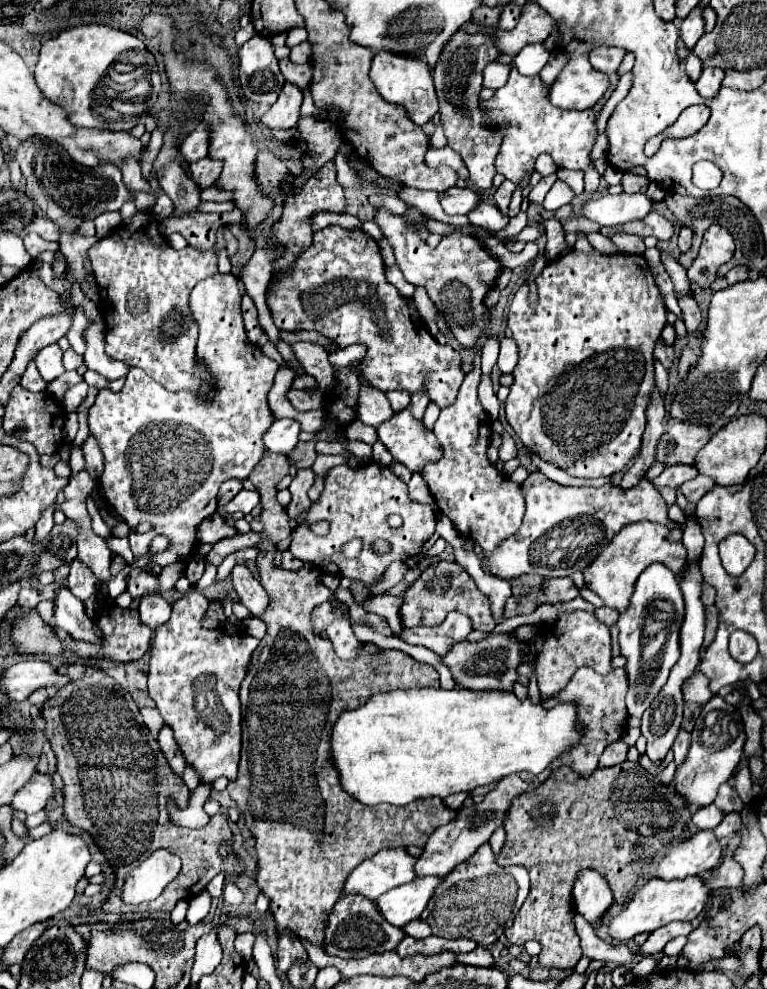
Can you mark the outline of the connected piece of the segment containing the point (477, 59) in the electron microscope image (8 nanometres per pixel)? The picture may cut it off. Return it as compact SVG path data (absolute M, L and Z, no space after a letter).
M464 28L452 36L448 42L448 48L444 48L440 56L440 64L432 70L436 94L440 100L440 122L444 126L444 134L448 138L448 146L456 150L468 172L470 180L478 190L488 190L492 186L492 178L496 174L494 158L500 148L500 136L496 132L482 128L484 112L480 112L480 90L482 90L482 70L486 64L490 64L498 56L498 48L494 48L490 34L468 34Z

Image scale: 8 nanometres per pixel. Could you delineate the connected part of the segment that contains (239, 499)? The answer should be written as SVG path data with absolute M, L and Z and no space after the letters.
M240 490L226 506L222 506L220 508L220 514L222 516L232 516L232 514L250 514L252 512L252 508L256 506L260 502L260 494L254 490L254 492L250 492L250 490Z

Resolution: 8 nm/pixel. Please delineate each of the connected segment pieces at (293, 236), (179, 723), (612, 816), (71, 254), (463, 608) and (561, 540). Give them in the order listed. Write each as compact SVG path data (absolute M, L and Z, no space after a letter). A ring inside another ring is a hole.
M326 162L306 184L298 194L292 194L292 186L286 184L282 186L282 194L286 196L284 202L284 214L282 218L276 222L274 226L274 238L272 242L282 242L286 244L286 254L276 260L274 264L274 276L276 272L280 272L280 268L286 268L288 264L292 264L292 256L296 256L296 252L302 252L302 248L308 248L308 244L312 242L312 230L310 230L310 220L316 212L320 210L328 210L328 212L344 212L346 202L344 202L344 190L336 180L336 166L334 162Z
M192 590L182 600L172 606L172 616L166 624L154 630L154 642L150 650L150 672L148 672L148 690L156 708L160 710L164 724L172 728L174 740L184 754L186 766L198 772L200 782L214 782L218 776L236 780L238 760L240 760L240 700L238 688L248 670L248 660L252 650L258 646L258 640L236 630L228 634L224 628L204 630L201 620L210 602L200 592ZM210 694L214 694L222 708L210 708Z
M622 762L610 768L596 768L588 778L580 778L570 766L560 766L552 772L552 776L540 784L532 792L524 792L516 796L506 812L504 830L506 842L502 850L496 854L496 862L500 866L522 864L530 872L530 894L522 908L518 910L514 924L506 928L506 940L510 944L522 946L526 940L538 940L542 944L542 952L538 962L548 968L570 970L582 958L580 938L574 930L572 920L572 880L580 868L596 868L602 872L614 892L614 900L624 906L636 878L644 864L654 858L656 852L662 852L674 838L680 838L692 812L676 800L676 792L670 786L662 786L656 782L656 776L646 772L638 762ZM638 830L656 830L654 834L640 834Z
M30 136L22 140L14 150L14 160L20 164L22 176L26 180L24 192L30 196L30 200L40 208L42 216L52 220L60 226L60 252L66 256L68 266L76 272L76 280L84 280L90 272L90 264L86 258L88 248L96 242L96 238L86 238L78 234L78 226L84 220L92 220L102 212L108 210L120 210L120 206L132 196L136 202L138 212L152 212L156 204L156 196L138 192L132 194L126 184L122 182L122 172L118 166L106 162L96 168L86 168L70 158L70 154L64 150L62 144L48 140L46 136Z
M440 562L434 566L428 566L404 592L404 602L400 606L400 620L408 626L440 626L448 612L458 610L472 618L474 630L480 632L492 632L496 626L496 620L490 610L488 598L476 588L474 578L456 562Z
M534 472L524 480L522 494L526 500L526 514L520 530L514 536L504 538L498 548L482 552L484 572L504 580L514 580L524 574L552 578L582 572L594 556L600 554L600 548L604 548L620 528L632 522L650 520L668 526L670 530L680 526L668 518L668 506L652 488L650 480L642 480L630 490L622 490L612 484L604 484L600 488L574 488L552 482L542 472Z

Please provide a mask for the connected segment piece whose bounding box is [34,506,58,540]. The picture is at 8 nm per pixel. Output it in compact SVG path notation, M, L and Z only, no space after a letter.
M48 506L48 508L44 508L44 516L40 516L40 520L36 522L36 540L42 540L50 530L52 530L52 526L54 526L54 512L58 510L58 506Z

